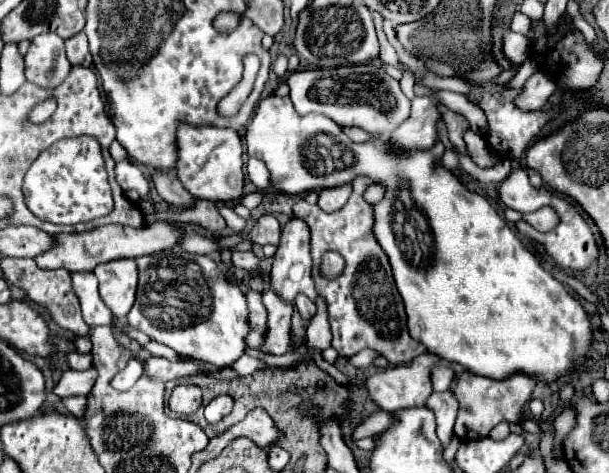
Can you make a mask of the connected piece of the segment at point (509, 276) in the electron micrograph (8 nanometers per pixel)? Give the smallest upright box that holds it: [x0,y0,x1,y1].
[245,97,593,381]

